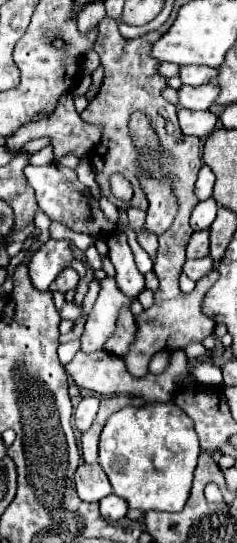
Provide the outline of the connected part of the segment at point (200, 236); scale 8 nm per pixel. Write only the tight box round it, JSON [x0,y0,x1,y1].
[187,232,209,258]

